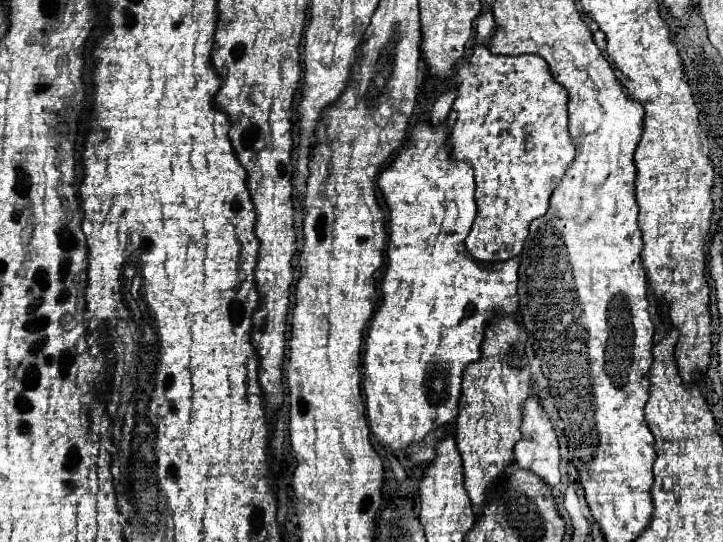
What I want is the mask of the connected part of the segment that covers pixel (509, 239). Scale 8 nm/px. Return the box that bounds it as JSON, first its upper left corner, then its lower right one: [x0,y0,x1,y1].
[449,45,575,261]

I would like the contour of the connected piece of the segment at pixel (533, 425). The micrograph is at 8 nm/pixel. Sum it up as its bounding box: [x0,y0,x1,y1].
[513,393,559,487]

